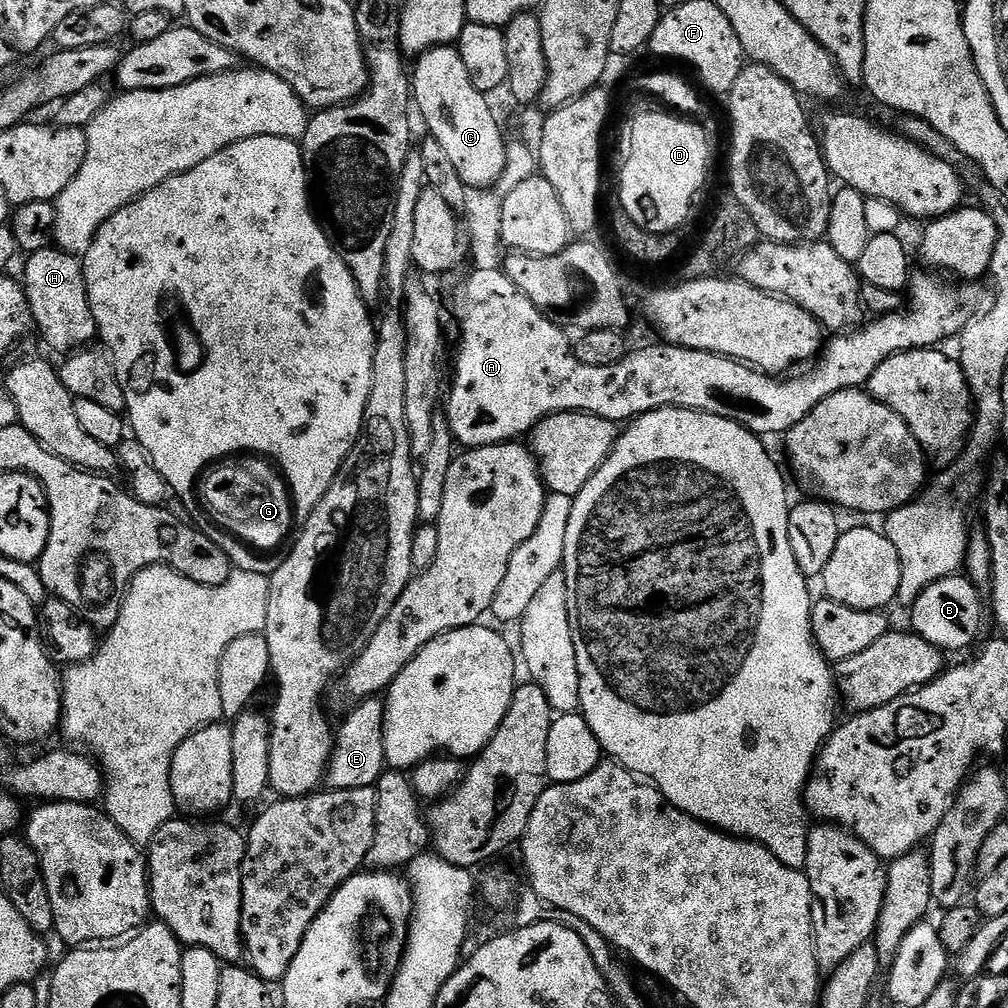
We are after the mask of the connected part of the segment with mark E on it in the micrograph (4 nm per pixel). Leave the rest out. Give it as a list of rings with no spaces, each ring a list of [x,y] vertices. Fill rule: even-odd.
[[[369,696],[351,705],[344,725],[337,727],[332,742],[332,756],[328,759],[326,784],[329,789],[370,788],[386,770],[384,758],[384,702],[380,696]]]

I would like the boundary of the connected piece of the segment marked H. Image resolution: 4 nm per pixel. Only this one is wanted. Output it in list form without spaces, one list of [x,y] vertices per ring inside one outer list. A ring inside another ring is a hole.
[[[49,246],[31,253],[24,264],[24,280],[22,287],[24,297],[28,299],[28,305],[32,311],[32,323],[35,331],[40,331],[40,336],[56,352],[71,354],[81,348],[87,348],[97,339],[98,333],[94,314],[90,310],[90,298],[86,290],[86,278],[84,277],[84,265],[81,257],[72,256],[69,252],[55,246]]]

